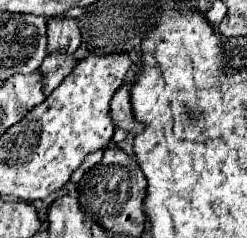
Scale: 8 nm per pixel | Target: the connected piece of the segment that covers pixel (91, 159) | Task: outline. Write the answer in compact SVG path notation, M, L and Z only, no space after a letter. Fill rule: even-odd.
M100 149L94 153L89 154L84 159L81 166L77 168L77 170L75 170L75 174L71 176L71 180L69 180L69 182L71 182L71 184L77 184L77 182L79 182L81 178L83 178L83 174L85 174L87 170L89 170L102 160L103 154L104 154L104 149Z

